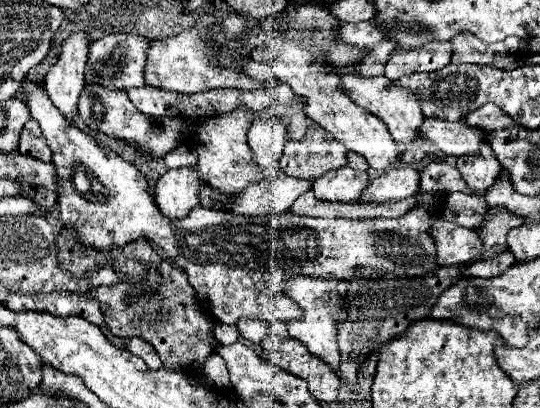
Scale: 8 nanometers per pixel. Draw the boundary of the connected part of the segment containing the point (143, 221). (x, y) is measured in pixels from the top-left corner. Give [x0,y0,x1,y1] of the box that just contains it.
[23,82,443,324]

